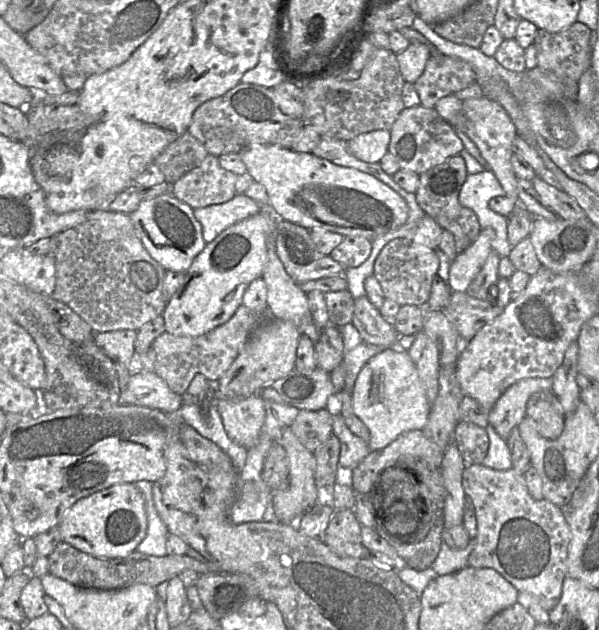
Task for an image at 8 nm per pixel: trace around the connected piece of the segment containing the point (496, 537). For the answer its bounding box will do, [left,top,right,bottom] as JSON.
[462,465,570,611]

